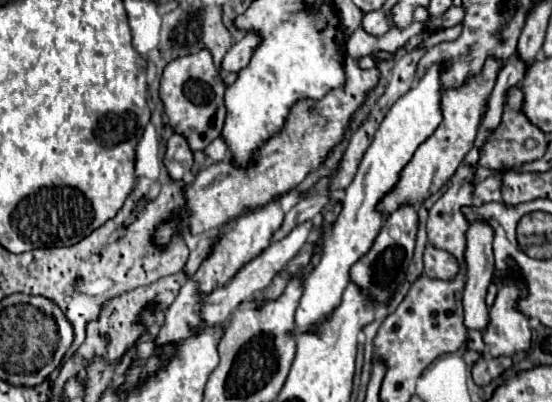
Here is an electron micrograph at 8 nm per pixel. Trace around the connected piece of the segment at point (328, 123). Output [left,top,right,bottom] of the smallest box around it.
[152,57,380,249]

